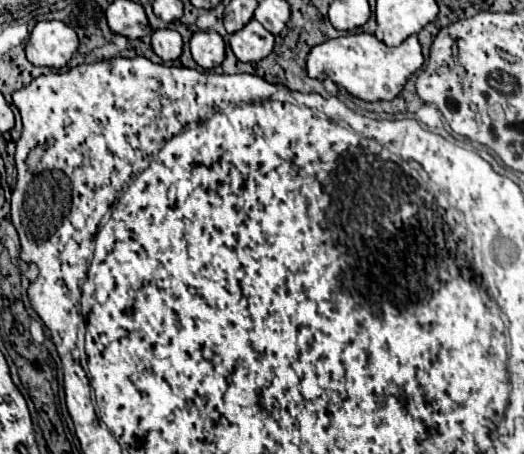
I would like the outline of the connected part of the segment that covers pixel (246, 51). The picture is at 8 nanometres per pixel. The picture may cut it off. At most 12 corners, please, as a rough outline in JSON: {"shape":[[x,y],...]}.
{"shape":[[256,19],[230,37],[240,61],[256,63],[274,49],[274,35]]}

